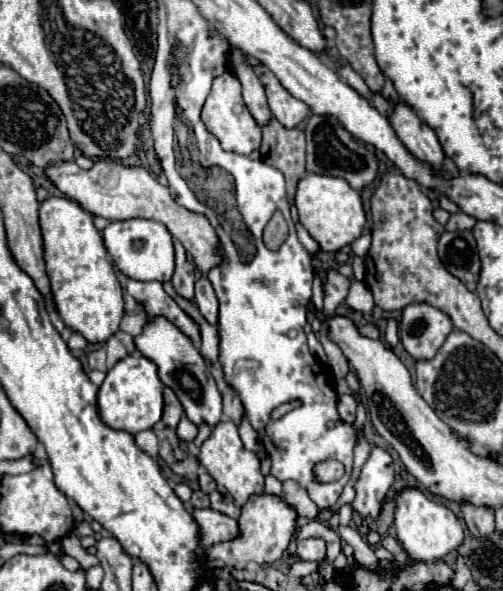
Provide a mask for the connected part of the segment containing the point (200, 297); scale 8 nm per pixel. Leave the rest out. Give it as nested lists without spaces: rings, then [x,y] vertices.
[[[203,275],[197,283],[195,283],[195,303],[201,311],[201,315],[207,319],[207,323],[217,325],[217,315],[219,315],[219,307],[217,307],[217,295],[213,291],[211,281]]]

